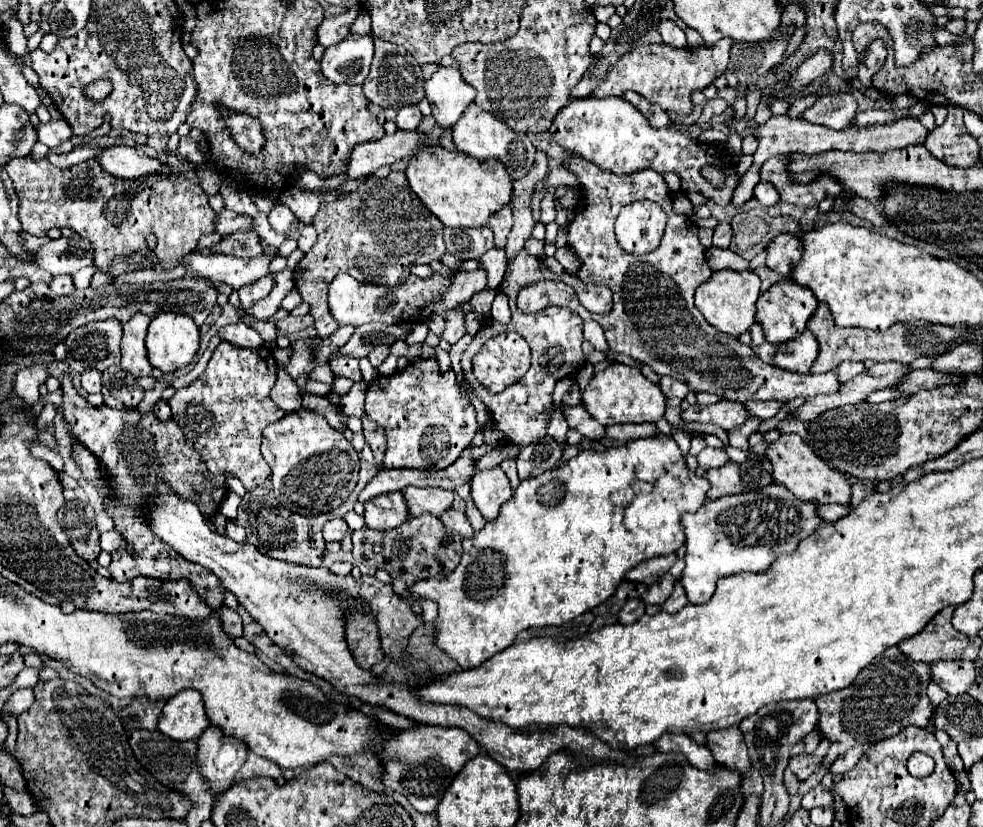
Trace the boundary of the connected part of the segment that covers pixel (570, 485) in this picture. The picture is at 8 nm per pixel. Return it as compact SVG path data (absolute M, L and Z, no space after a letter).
M652 436L652 438L630 440L628 444L624 444L620 448L610 448L606 452L594 452L592 448L580 450L580 454L576 458L568 460L558 470L552 470L552 472L546 472L538 478L520 482L520 486L514 490L514 496L508 502L502 504L500 516L492 522L486 522L486 526L480 532L474 532L472 538L462 540L462 560L456 566L456 570L446 574L446 576L438 576L438 578L430 578L430 580L418 580L414 586L410 586L412 600L430 598L430 600L438 602L440 612L438 612L438 618L434 622L436 624L436 644L438 644L438 648L442 648L448 656L456 658L460 668L474 668L476 664L488 660L496 652L508 648L520 630L534 628L534 626L560 626L568 620L574 620L576 616L584 614L586 610L606 602L616 592L616 588L624 582L624 576L634 566L638 566L640 562L650 560L654 556L666 556L666 554L676 552L686 540L686 534L684 534L684 528L682 528L682 516L696 512L700 508L700 504L704 504L708 490L710 490L708 480L704 476L692 474L686 468L686 462L680 454L680 448L678 448L678 444L674 442L672 436Z

